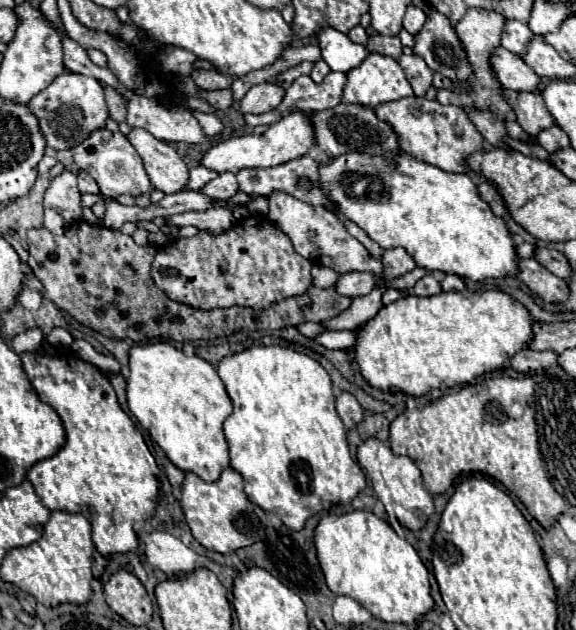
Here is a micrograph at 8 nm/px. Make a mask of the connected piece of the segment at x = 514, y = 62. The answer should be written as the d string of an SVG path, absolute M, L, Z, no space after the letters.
M502 46L494 50L490 64L494 66L494 72L498 74L502 86L516 92L532 92L542 80L522 58L518 58Z

